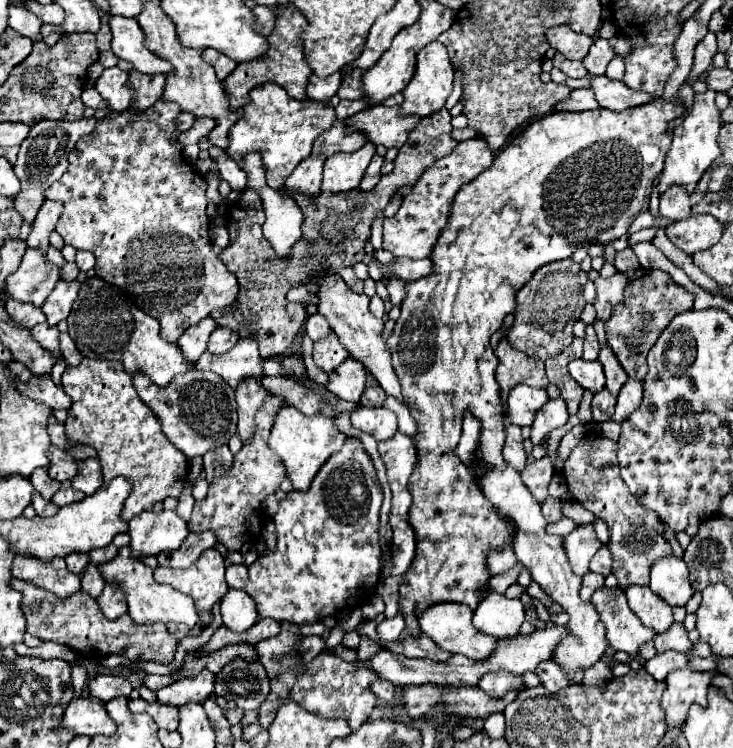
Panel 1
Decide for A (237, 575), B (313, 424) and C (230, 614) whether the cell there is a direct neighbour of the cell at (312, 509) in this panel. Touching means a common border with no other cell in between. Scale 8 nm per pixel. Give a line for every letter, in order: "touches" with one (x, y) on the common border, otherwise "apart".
A: touches (246, 578)
B: touches (321, 467)
C: touches (254, 601)

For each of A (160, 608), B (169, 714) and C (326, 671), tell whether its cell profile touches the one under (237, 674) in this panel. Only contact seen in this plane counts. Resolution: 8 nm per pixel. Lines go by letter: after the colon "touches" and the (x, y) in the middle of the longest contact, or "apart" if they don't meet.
A: apart
B: apart
C: touches (268, 681)

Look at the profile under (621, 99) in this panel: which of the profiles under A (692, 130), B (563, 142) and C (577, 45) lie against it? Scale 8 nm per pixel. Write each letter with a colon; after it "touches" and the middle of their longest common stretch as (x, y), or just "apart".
A: apart
B: touches (625, 109)
C: apart

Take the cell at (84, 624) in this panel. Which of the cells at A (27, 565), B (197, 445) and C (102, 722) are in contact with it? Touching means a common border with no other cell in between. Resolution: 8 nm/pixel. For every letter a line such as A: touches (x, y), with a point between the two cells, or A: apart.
A: touches (44, 588)
B: apart
C: apart

